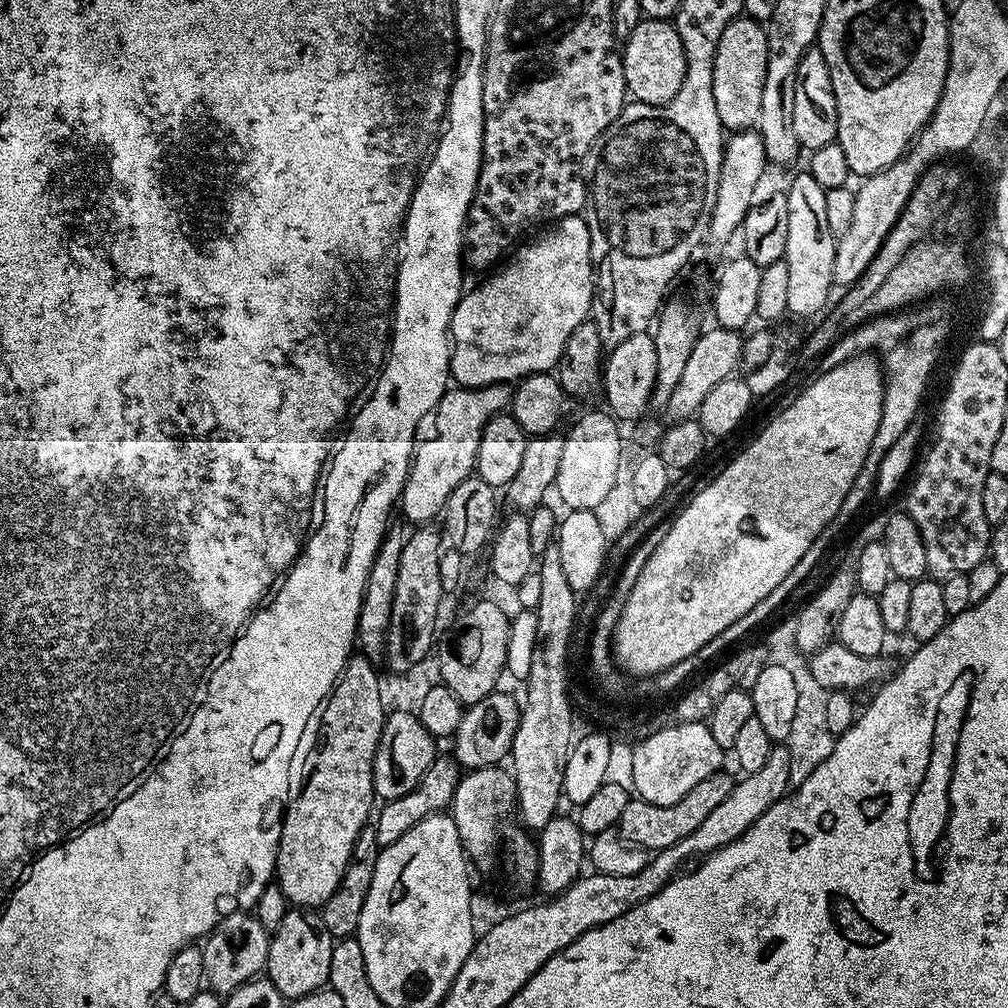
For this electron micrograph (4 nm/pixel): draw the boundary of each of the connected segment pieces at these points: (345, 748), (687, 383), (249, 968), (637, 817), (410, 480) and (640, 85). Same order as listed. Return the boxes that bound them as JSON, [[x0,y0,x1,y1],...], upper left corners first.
[[274,656,386,910],[662,326,745,425],[202,910,270,998],[618,770,734,850],[398,383,513,526],[622,19,686,104]]

